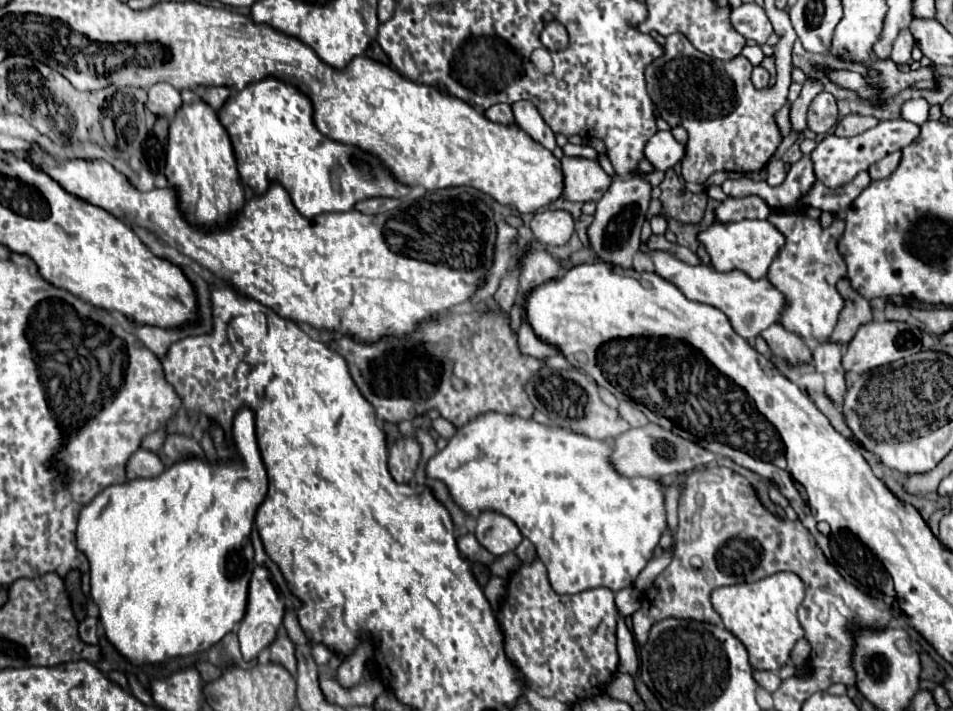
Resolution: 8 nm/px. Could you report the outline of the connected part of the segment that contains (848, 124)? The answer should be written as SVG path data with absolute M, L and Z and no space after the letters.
M847 115L845 119L841 119L835 127L835 135L837 137L855 137L865 133L867 129L875 127L879 123L877 117L863 117L863 115Z

